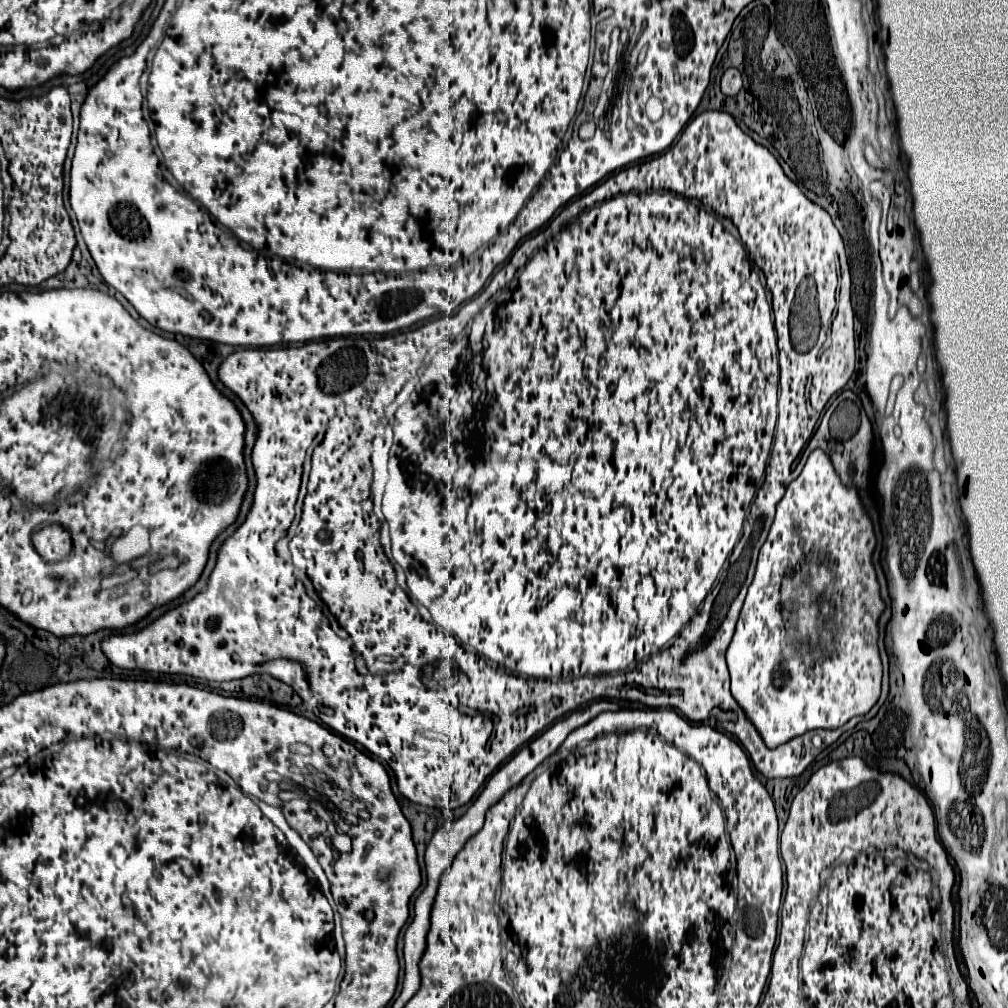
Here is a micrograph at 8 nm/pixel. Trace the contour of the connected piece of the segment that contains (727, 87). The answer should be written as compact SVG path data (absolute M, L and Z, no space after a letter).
M734 67L726 69L726 71L724 71L724 75L722 75L722 79L720 79L720 89L722 89L722 93L732 97L732 95L736 95L736 93L740 91L740 87L742 87L740 71L738 71L738 69L734 69Z

